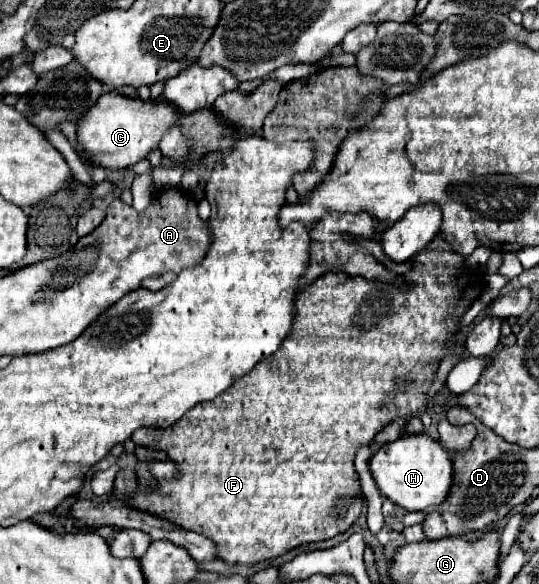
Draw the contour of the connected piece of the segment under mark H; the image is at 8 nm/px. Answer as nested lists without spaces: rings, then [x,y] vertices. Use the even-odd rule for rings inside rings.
[[[403,435],[393,443],[381,445],[381,449],[369,459],[369,471],[385,499],[407,511],[431,513],[447,497],[453,477],[453,463],[451,453],[429,435]]]

